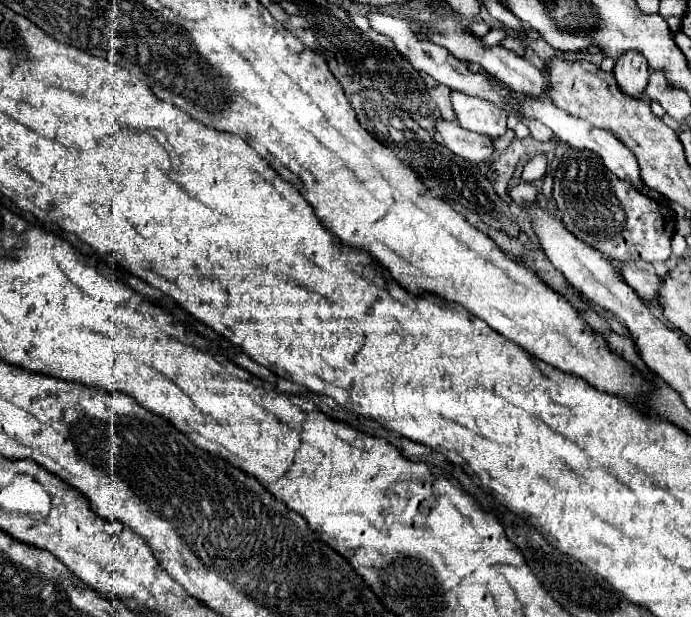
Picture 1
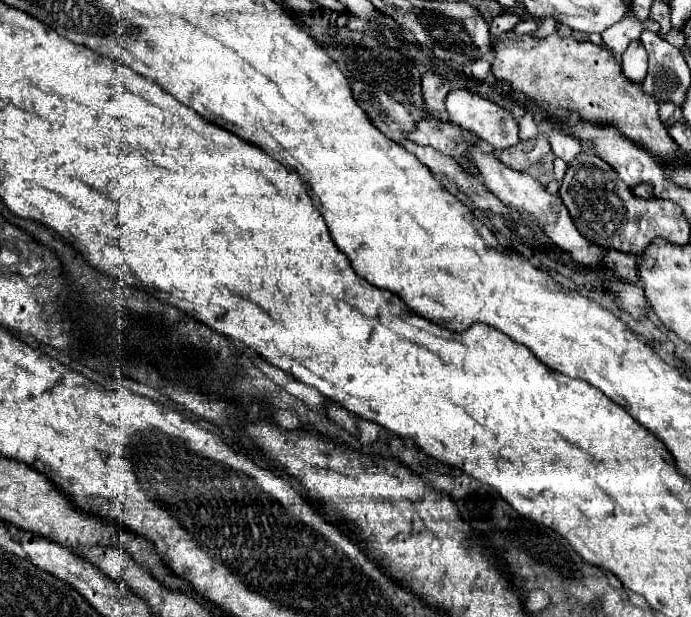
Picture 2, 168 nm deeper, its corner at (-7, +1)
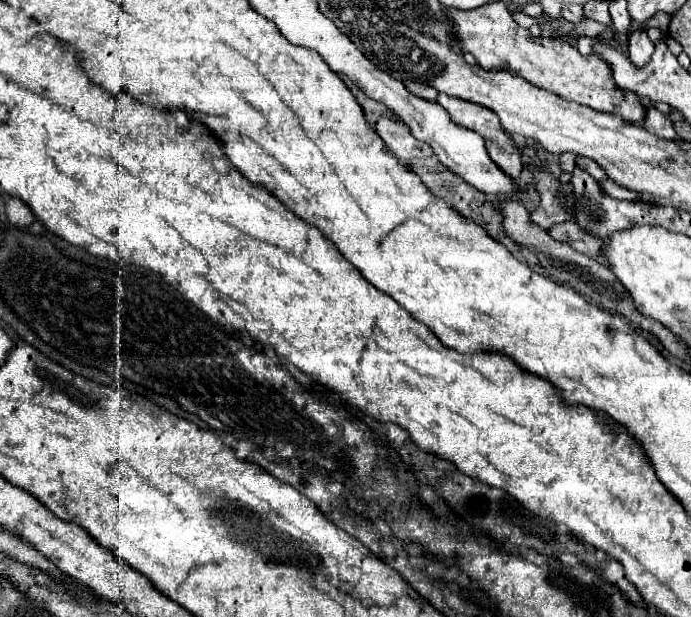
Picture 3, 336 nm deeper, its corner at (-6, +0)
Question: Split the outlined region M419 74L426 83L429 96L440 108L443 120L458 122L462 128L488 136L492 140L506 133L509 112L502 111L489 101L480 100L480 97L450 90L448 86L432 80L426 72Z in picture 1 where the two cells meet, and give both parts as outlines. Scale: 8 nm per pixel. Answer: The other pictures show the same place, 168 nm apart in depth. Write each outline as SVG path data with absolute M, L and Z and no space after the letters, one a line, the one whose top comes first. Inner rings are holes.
M419 72L420 77L426 83L429 96L436 102L437 108L440 108L441 116L445 121L457 122L456 112L451 103L452 90L448 86L432 80L426 72Z
M452 90L451 103L456 112L456 120L462 128L492 140L506 133L509 112L502 111L497 105L457 90Z

